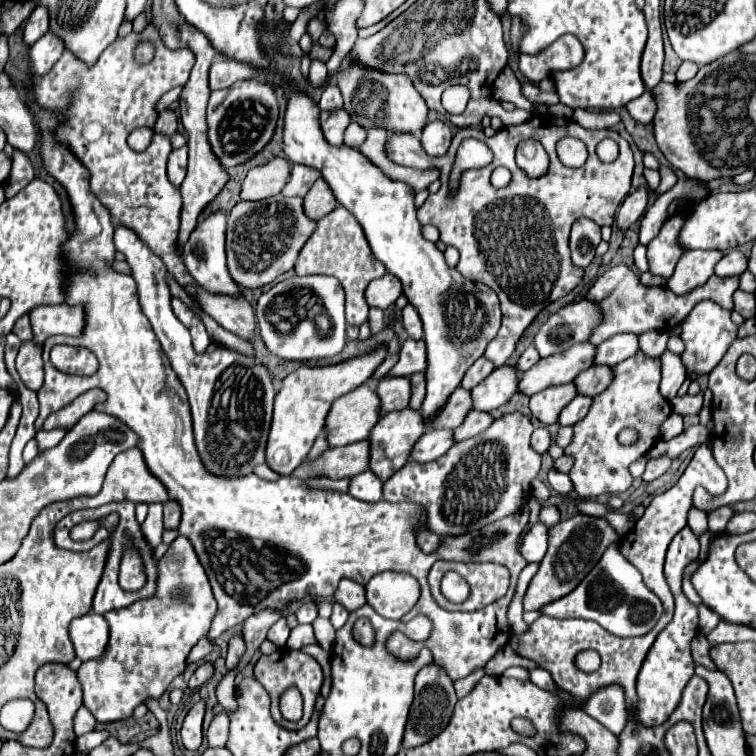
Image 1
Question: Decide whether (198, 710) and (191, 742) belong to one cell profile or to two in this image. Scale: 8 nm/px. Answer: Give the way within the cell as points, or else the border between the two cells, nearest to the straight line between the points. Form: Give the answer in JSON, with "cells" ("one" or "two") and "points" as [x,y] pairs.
{"cells":"one","points":[[195,727]]}

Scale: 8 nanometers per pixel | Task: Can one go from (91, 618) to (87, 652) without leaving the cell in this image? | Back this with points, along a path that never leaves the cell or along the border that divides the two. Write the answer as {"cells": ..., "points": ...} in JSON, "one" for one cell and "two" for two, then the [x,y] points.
{"cells":"one","points":[[94,636]]}

